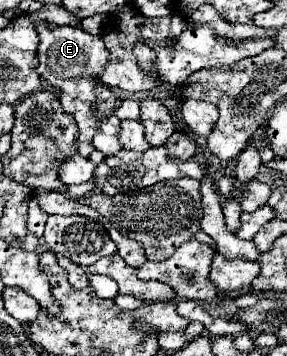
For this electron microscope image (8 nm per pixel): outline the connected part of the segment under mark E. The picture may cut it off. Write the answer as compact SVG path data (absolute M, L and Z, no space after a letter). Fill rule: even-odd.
M38 22L38 34L40 34L38 72L42 80L46 80L52 88L60 90L58 98L64 112L72 114L80 128L78 152L80 156L88 158L94 152L92 138L96 134L96 126L102 122L102 118L108 118L108 114L114 114L114 108L120 106L122 102L122 98L118 98L118 94L112 88L104 86L98 76L98 72L104 70L104 66L108 64L108 48L104 46L104 40L100 36L92 36L86 30L72 28L72 26L56 26L56 24ZM92 104L98 104L94 112L90 110Z

